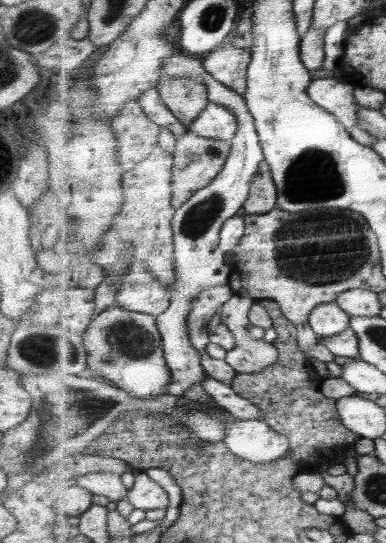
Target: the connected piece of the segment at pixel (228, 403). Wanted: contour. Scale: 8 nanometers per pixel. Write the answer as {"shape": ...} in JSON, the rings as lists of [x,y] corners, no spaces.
{"shape":[[[208,375],[203,386],[215,403],[226,409],[230,415],[251,421],[264,421],[260,407],[242,397],[230,384]]]}

